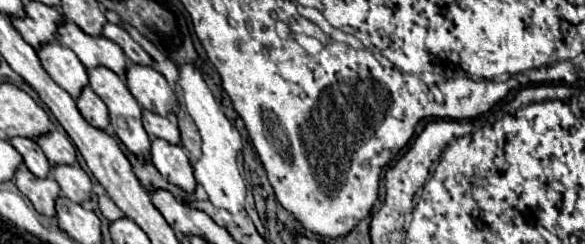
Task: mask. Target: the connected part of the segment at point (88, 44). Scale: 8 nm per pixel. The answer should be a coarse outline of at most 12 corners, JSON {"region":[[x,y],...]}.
{"region":[[74,22],[58,26],[58,42],[86,68],[126,72],[126,56],[116,42],[90,36]]}

